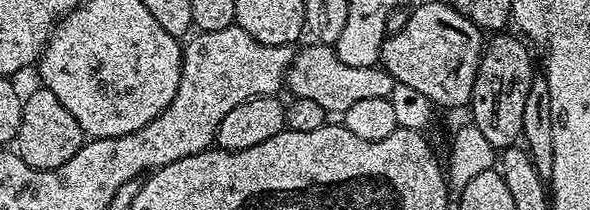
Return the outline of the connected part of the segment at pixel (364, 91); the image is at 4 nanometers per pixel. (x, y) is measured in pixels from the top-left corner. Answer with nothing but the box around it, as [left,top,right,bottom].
[284,42,394,113]

